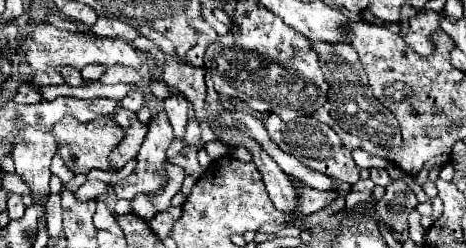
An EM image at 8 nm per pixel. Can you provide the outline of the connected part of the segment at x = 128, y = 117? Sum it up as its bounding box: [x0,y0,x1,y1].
[113,105,147,167]

